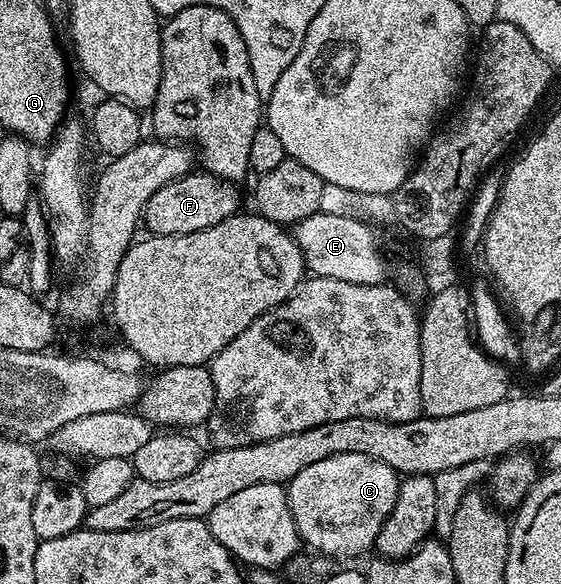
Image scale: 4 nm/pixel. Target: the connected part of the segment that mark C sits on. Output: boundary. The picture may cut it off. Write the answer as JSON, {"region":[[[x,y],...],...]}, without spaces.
{"region":[[[338,453],[334,457],[326,457],[326,461],[317,461],[315,465],[306,465],[298,477],[288,484],[288,504],[296,522],[301,540],[313,547],[313,552],[324,557],[336,555],[360,555],[363,551],[372,551],[376,538],[390,513],[396,507],[400,496],[401,476],[390,465],[382,461],[374,461],[362,453]]]}

